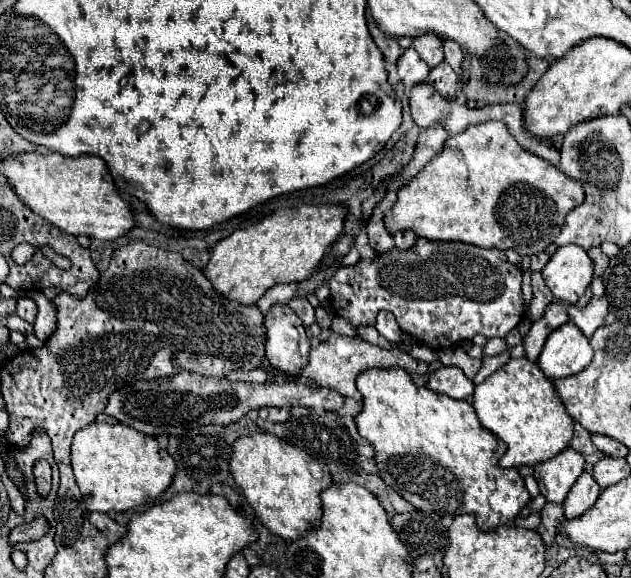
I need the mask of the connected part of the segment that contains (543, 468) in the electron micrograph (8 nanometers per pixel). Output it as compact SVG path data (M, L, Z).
M567 447L553 459L533 467L541 495L551 503L563 503L577 477L585 471L585 457Z

